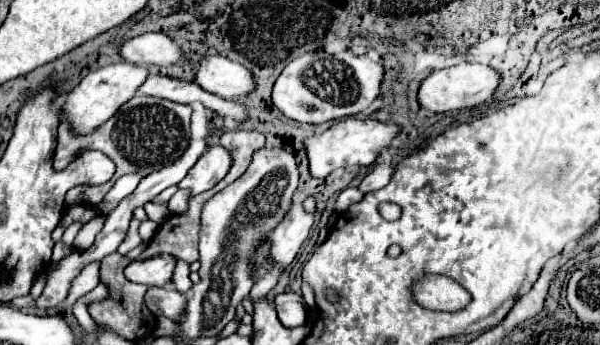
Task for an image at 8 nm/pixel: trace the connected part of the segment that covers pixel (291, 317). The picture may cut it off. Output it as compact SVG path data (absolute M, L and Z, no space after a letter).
M285 292L285 294L275 296L275 308L285 328L303 326L307 322L307 308L305 308L303 296L295 292Z

